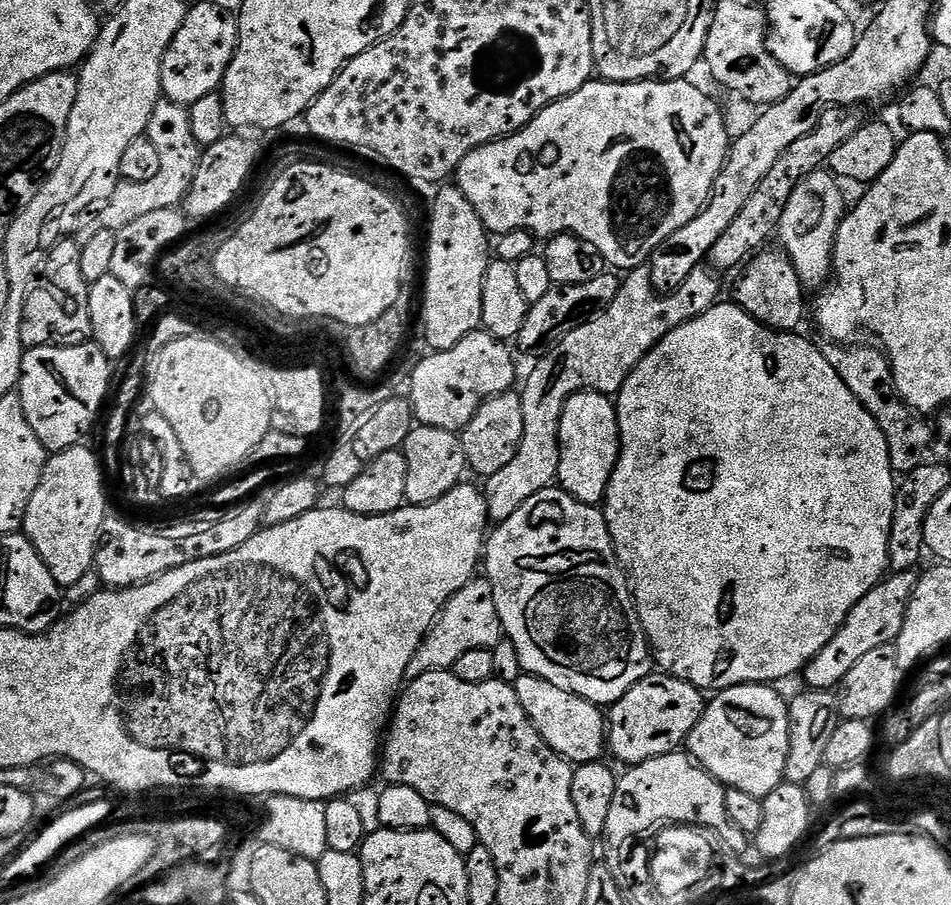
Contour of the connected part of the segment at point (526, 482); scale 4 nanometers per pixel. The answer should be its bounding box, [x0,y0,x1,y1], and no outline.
[482,266,721,525]

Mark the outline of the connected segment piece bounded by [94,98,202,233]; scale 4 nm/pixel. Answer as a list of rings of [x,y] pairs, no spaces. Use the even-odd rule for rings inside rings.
[[[162,98],[154,106],[154,114],[150,114],[146,134],[150,138],[150,142],[154,142],[154,146],[160,148],[162,154],[162,166],[158,170],[157,176],[150,178],[150,182],[117,184],[111,198],[95,213],[95,216],[97,215],[96,222],[94,222],[96,228],[110,230],[114,233],[121,232],[126,226],[130,226],[130,222],[142,218],[142,214],[183,205],[184,199],[188,196],[190,186],[194,182],[194,174],[198,170],[202,151],[200,143],[194,138],[190,127],[188,108]]]

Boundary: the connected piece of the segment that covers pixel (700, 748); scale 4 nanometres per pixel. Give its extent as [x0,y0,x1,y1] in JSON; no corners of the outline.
[686,684,790,800]

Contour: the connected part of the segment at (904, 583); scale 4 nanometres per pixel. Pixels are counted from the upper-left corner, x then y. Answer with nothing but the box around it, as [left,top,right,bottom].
[802,571,918,690]

